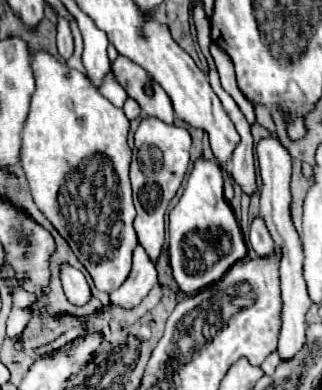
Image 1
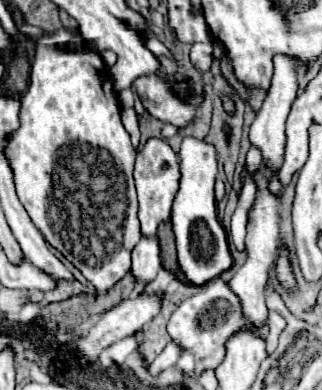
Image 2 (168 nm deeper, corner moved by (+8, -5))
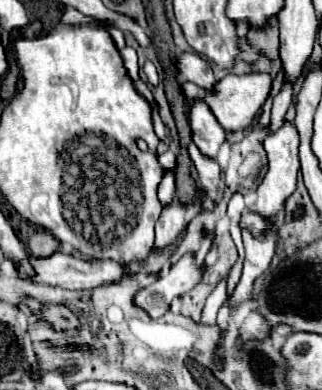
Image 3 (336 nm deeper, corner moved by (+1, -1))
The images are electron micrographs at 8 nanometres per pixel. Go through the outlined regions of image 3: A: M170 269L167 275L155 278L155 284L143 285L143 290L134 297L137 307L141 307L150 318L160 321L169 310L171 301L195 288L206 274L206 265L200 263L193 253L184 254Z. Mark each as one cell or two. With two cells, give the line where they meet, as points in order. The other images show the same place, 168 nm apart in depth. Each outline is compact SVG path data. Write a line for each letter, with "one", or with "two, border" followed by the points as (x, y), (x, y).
A: one

